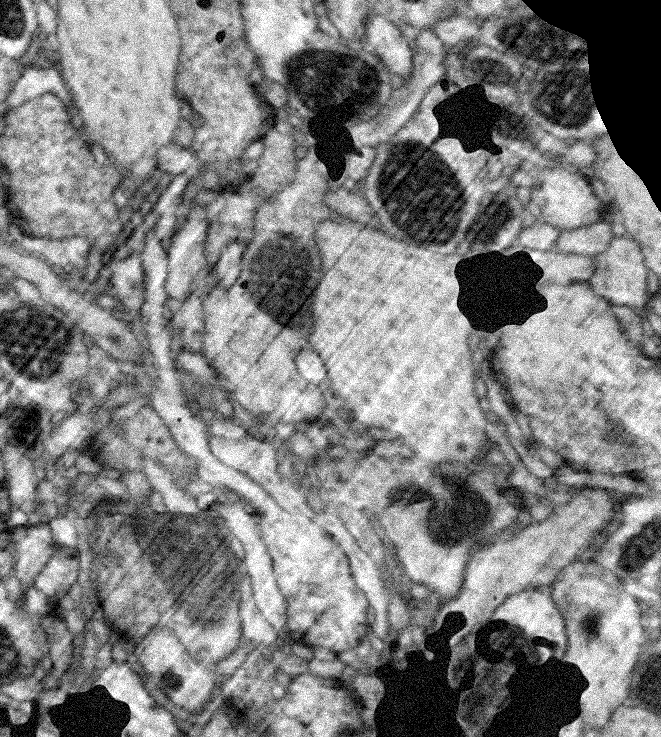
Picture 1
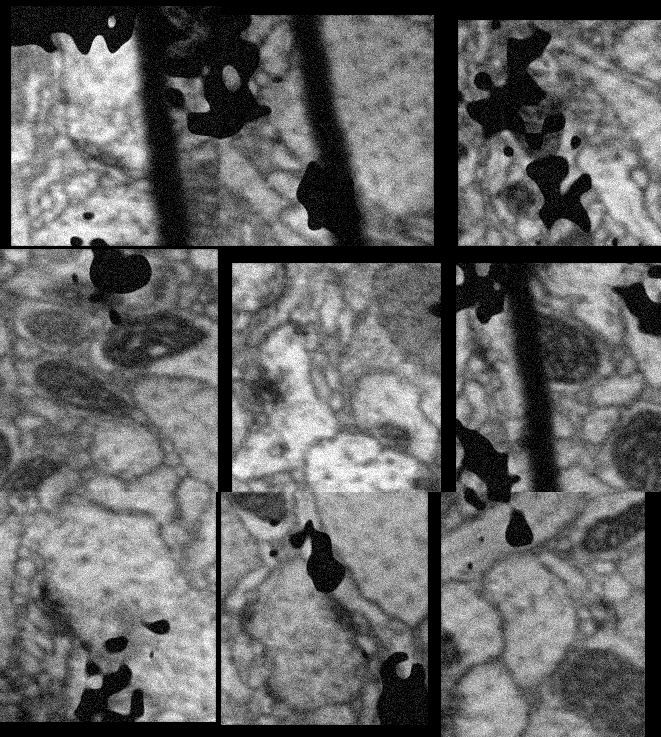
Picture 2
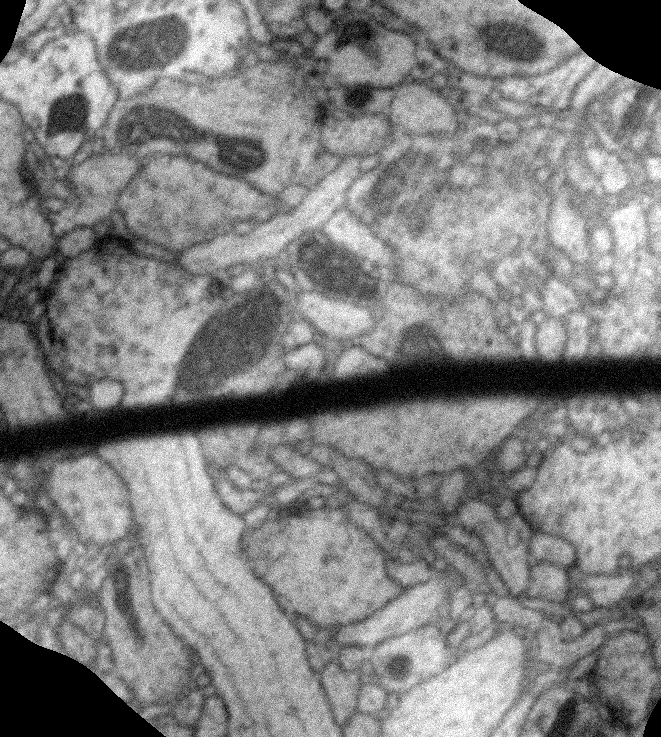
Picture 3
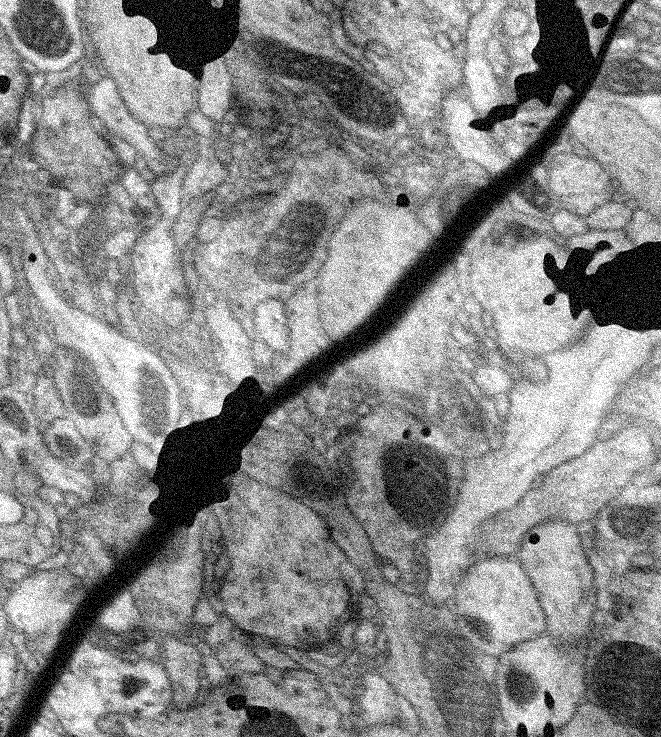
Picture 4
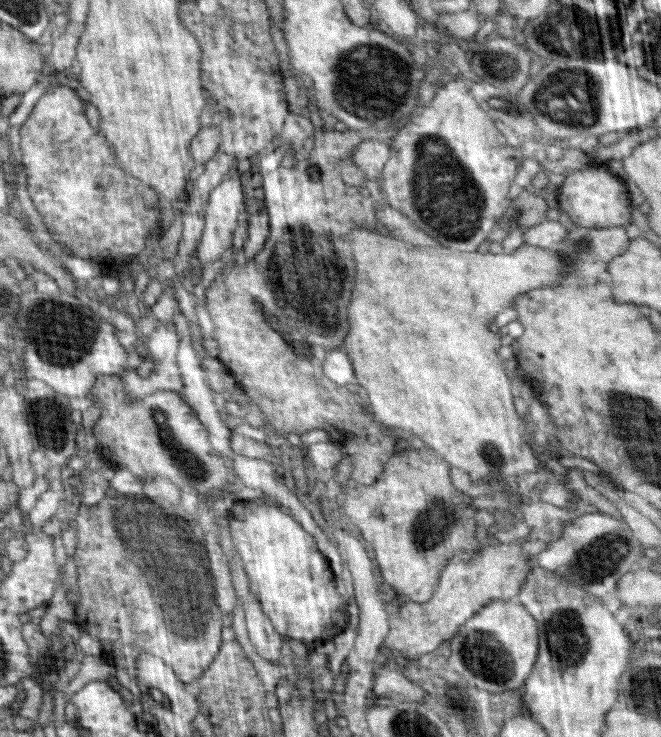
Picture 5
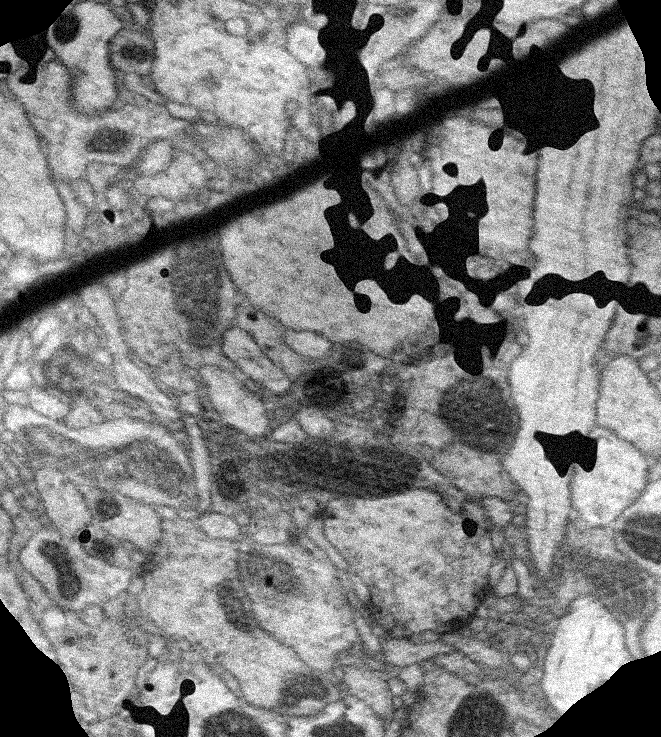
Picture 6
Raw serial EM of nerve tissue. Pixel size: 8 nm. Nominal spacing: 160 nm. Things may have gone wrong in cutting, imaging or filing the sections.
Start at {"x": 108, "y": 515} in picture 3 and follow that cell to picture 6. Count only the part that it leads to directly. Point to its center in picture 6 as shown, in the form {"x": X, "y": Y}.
{"x": 629, "y": 404}

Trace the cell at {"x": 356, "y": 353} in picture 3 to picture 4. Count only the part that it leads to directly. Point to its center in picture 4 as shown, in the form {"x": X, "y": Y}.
{"x": 271, "y": 323}

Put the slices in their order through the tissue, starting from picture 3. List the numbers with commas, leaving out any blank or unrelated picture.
3, 6, 4, 2, 1, 5

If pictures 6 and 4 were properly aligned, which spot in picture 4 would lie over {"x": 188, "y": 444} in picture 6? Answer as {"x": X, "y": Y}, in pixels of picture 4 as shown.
{"x": 189, "y": 394}

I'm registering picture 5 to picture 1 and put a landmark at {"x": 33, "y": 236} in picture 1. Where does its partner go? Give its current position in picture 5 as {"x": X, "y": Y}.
{"x": 56, "y": 234}

